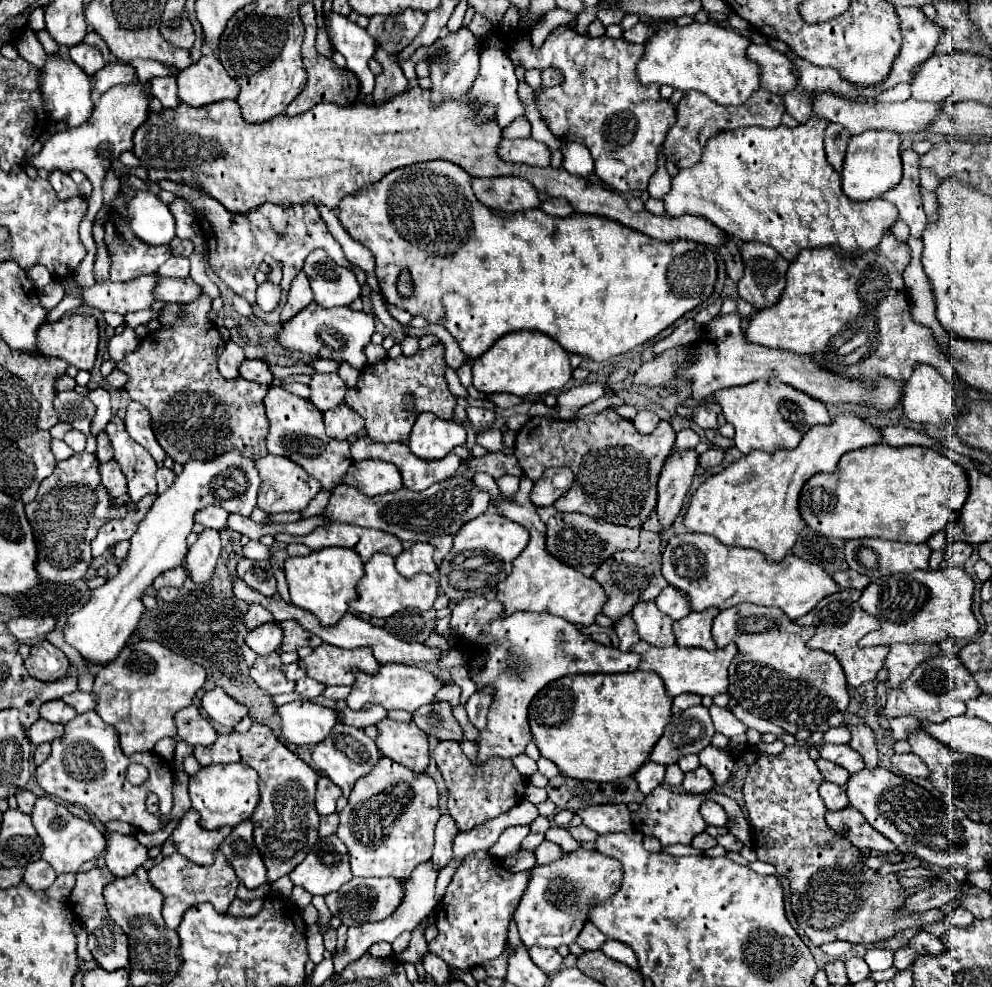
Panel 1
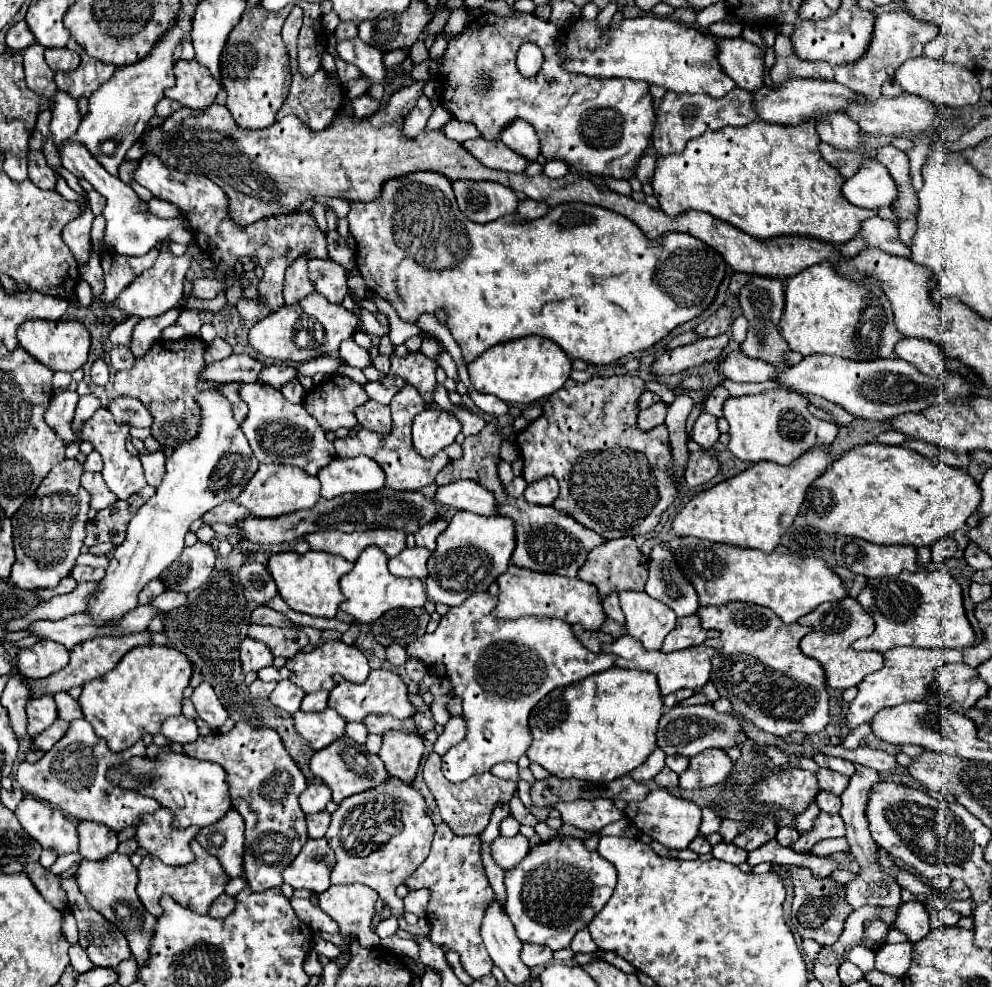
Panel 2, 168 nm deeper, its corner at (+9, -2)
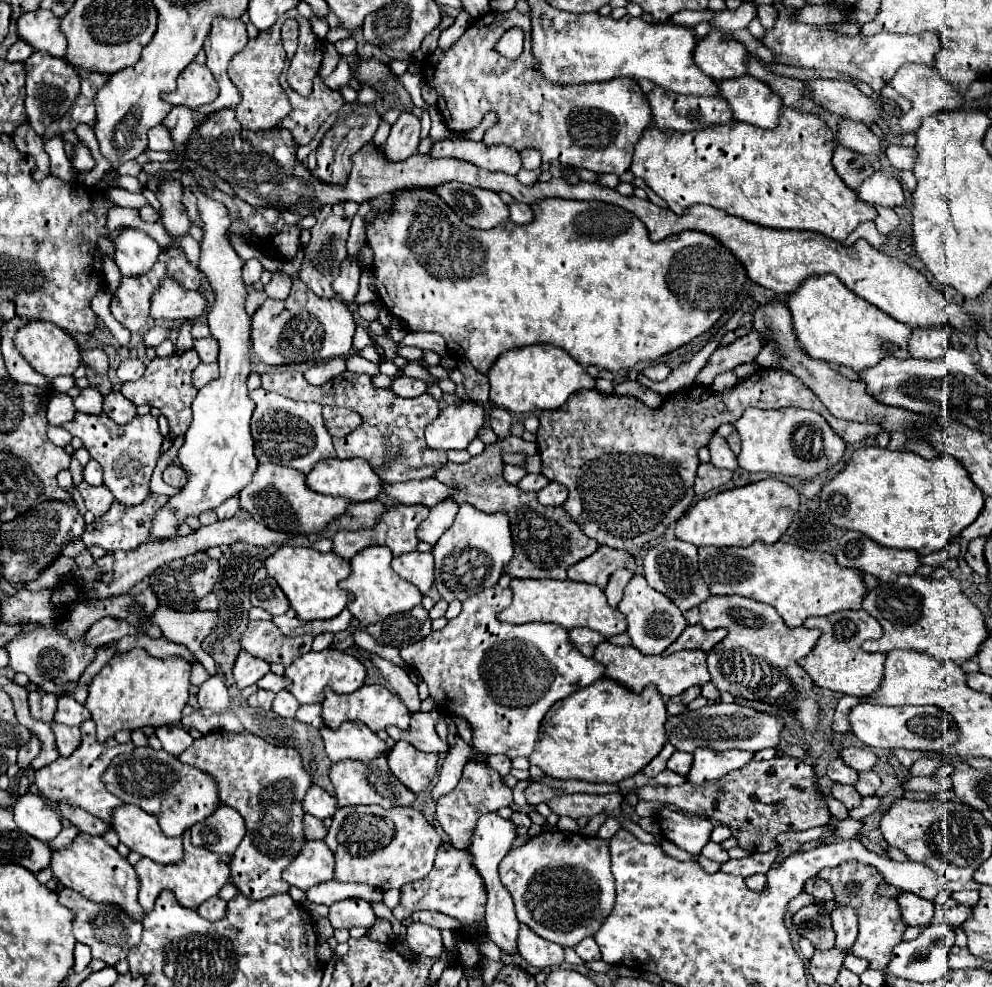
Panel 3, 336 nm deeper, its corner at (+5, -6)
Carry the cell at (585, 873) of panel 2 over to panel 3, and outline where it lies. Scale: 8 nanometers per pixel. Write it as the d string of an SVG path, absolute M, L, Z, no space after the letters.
M543 830L523 846L509 850L499 864L499 876L515 900L519 922L563 948L577 946L583 938L593 936L615 904L609 840L585 834Z

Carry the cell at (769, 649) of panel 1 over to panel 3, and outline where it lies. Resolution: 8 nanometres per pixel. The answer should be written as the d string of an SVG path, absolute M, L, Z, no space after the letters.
M711 596L685 612L689 624L699 622L705 630L725 628L727 636L707 654L711 682L721 692L731 692L747 700L763 700L795 708L797 720L809 732L817 728L819 708L813 694L813 680L801 670L795 658L805 658L819 638L819 630L789 628L769 604L745 596Z

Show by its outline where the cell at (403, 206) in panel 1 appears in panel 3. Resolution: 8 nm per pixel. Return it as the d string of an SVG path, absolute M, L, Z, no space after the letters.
M407 190L401 192L395 202L391 204L389 212L381 212L377 222L367 226L367 242L375 254L375 274L377 274L377 288L381 300L387 304L389 312L405 322L411 332L437 332L445 338L449 354L453 358L467 358L473 368L481 374L487 374L491 364L505 352L513 348L523 348L531 344L553 344L563 348L573 360L581 366L597 366L605 370L631 370L635 364L645 360L657 360L663 354L669 354L683 344L691 342L693 338L705 334L713 324L731 308L731 304L741 294L747 274L743 264L713 236L705 232L681 232L667 236L661 242L651 242L645 224L631 212L623 210L621 206L613 206L599 200L565 200L565 198L543 198L531 204L533 222L529 224L513 224L509 220L497 224L491 230L473 230L465 226L441 198L435 198L431 190Z

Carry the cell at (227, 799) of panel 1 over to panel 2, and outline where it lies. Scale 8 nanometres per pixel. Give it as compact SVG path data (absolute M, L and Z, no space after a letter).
M165 754L157 760L149 758L131 758L123 766L109 772L109 778L115 784L121 784L123 788L133 788L139 794L151 796L161 806L173 810L175 820L173 826L177 828L189 828L189 826L209 826L217 820L221 820L229 808L229 784L225 770L215 762L203 762L197 758L189 758L185 754Z

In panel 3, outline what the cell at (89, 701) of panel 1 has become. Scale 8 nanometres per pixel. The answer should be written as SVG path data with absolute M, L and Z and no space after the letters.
M61 696L57 702L57 712L53 716L53 722L65 726L81 726L81 722L89 718L91 718L89 710L83 704L75 702L73 696Z

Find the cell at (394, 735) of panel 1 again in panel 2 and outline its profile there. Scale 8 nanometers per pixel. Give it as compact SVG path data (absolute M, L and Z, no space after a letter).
M403 730L385 732L379 758L383 760L391 776L397 776L399 780L411 784L417 774L421 756L423 756L423 740L419 734L407 734Z

